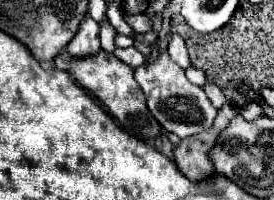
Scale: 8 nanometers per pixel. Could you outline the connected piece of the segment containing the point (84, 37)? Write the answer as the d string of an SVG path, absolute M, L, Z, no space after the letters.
M86 16L86 20L80 24L80 30L76 32L72 44L66 46L68 54L72 58L88 58L88 56L96 56L102 46L100 46L100 26L96 20L92 20L90 16Z

